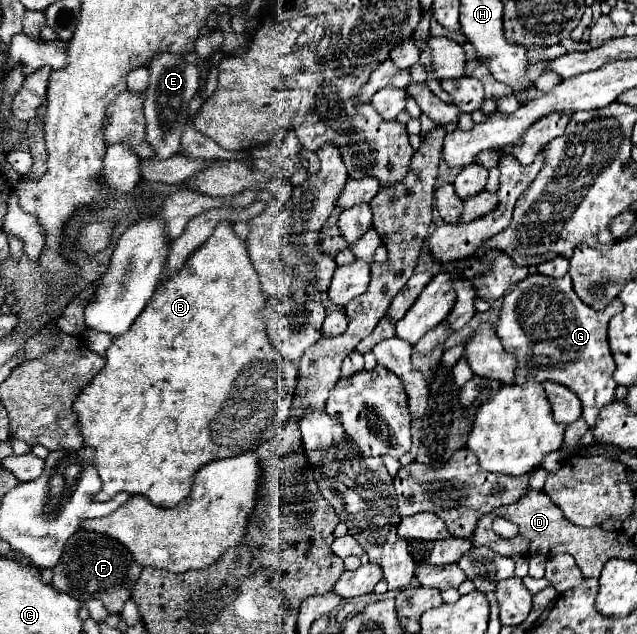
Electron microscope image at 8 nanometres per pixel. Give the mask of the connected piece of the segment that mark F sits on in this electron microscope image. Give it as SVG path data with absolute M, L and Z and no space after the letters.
M79 530L77 536L71 536L65 544L61 562L53 568L53 586L59 592L71 592L77 600L91 600L97 598L105 604L105 608L113 614L119 614L125 602L131 598L131 588L141 574L141 564L129 554L127 548L111 536Z

